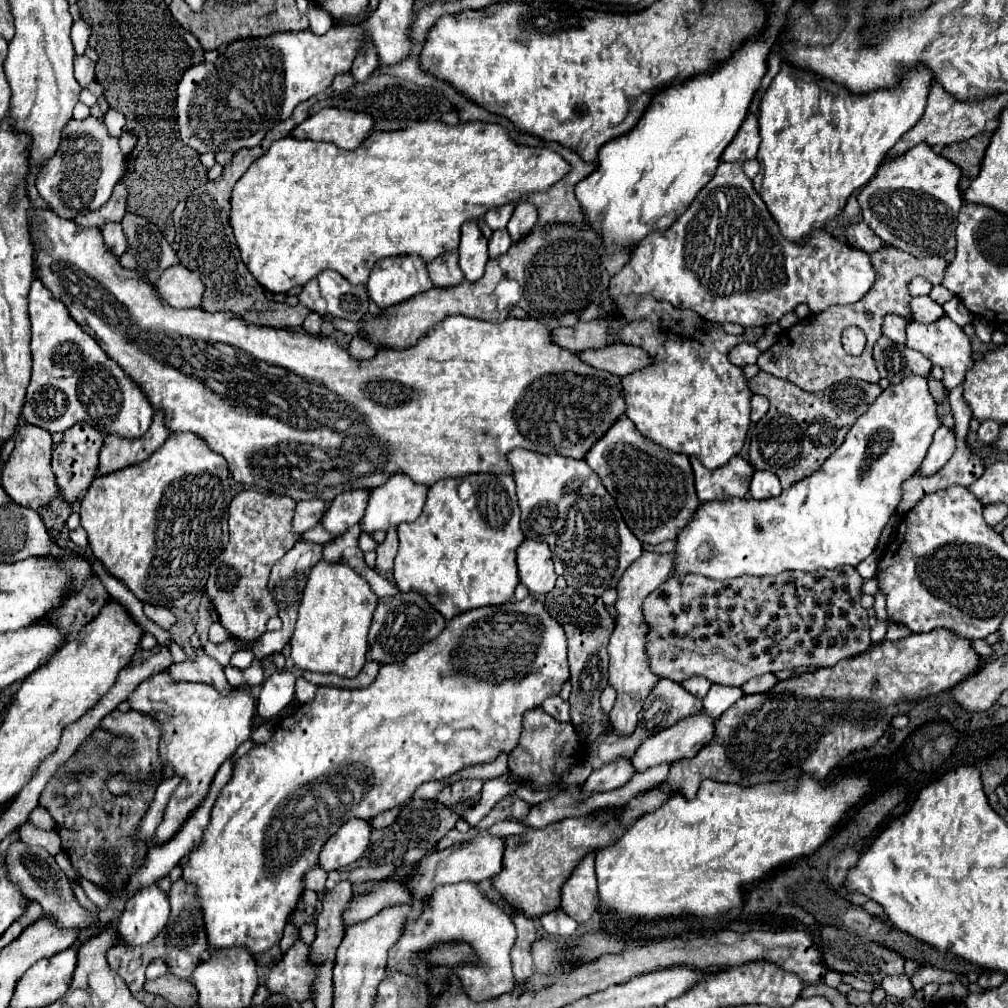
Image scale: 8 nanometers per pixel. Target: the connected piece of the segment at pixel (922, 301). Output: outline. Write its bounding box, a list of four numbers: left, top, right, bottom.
[910,296,944,324]

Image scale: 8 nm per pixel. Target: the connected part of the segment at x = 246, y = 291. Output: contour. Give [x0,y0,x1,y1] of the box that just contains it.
[178,120,310,328]

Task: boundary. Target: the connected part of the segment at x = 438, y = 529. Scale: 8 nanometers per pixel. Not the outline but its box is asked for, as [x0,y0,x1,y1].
[394,474,524,620]

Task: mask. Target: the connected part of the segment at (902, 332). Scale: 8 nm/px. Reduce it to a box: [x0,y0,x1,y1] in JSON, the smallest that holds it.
[882,314,906,344]

